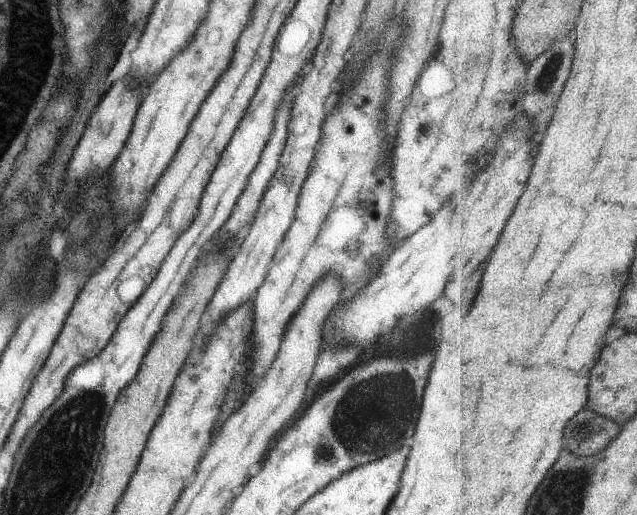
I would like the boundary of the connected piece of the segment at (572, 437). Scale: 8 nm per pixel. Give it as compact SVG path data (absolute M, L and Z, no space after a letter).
M580 412L566 428L566 448L578 456L594 456L604 450L616 436L620 426L597 412Z

